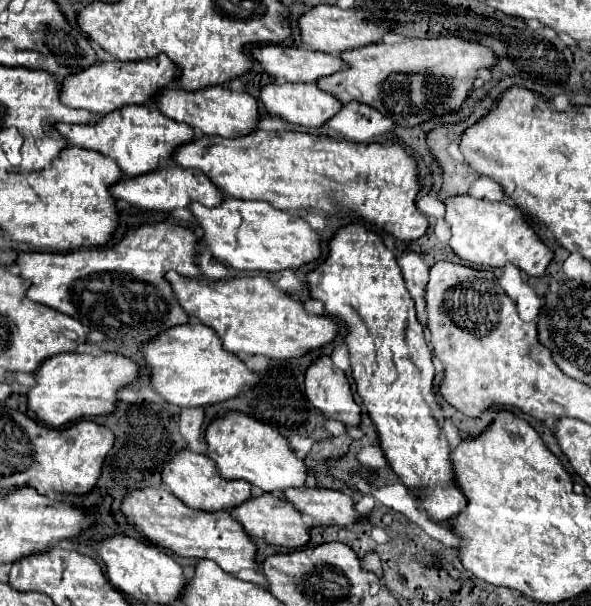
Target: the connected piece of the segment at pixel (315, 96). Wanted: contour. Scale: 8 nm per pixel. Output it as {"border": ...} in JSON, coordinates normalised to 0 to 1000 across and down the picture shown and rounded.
{"border":[[[455,137],[448,144],[442,144],[442,157],[438,157],[448,183],[462,193],[475,193],[496,206],[513,206],[513,210],[543,210],[557,193],[563,193],[574,180],[577,170],[553,150],[536,147],[533,137]]]}

